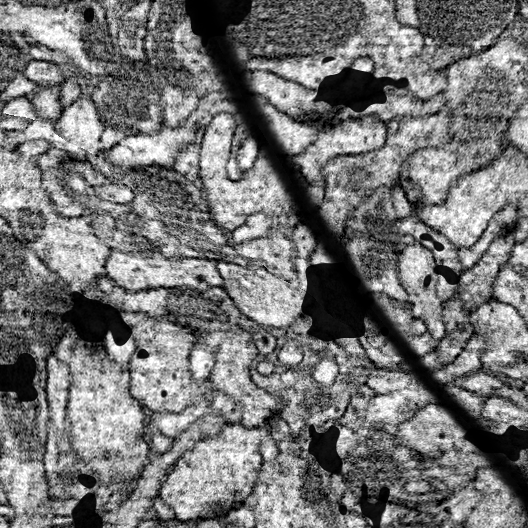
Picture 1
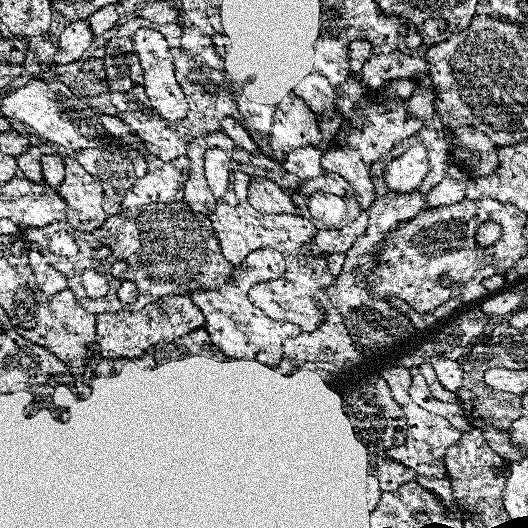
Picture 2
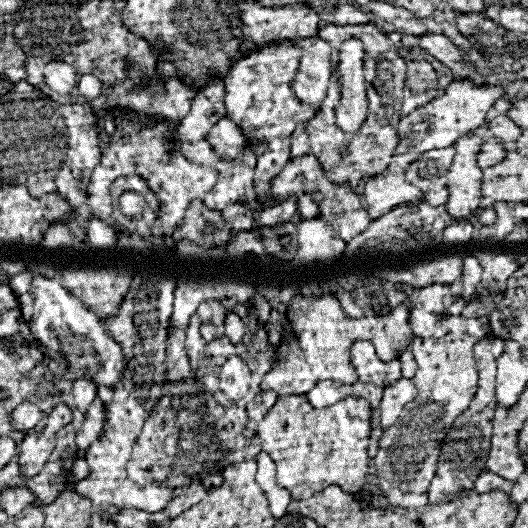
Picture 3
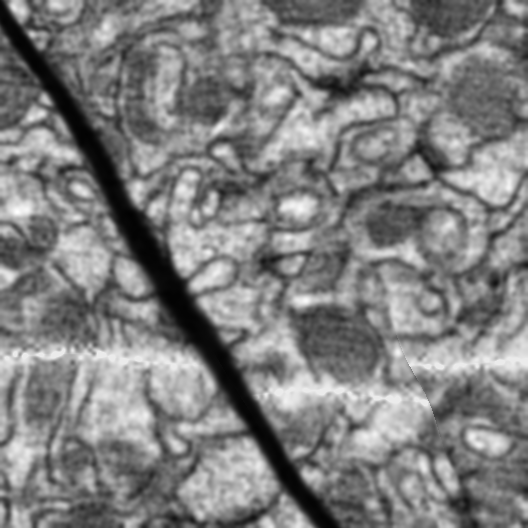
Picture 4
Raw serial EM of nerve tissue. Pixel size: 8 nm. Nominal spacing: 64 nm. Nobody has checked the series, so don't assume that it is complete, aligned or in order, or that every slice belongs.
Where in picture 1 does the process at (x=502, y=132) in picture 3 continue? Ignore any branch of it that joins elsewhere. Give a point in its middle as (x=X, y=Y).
(x=48, y=104)

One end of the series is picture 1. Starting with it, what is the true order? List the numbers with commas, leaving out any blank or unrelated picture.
1, 4, 2, 3

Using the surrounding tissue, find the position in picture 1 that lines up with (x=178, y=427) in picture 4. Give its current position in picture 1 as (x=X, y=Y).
(x=163, y=422)

